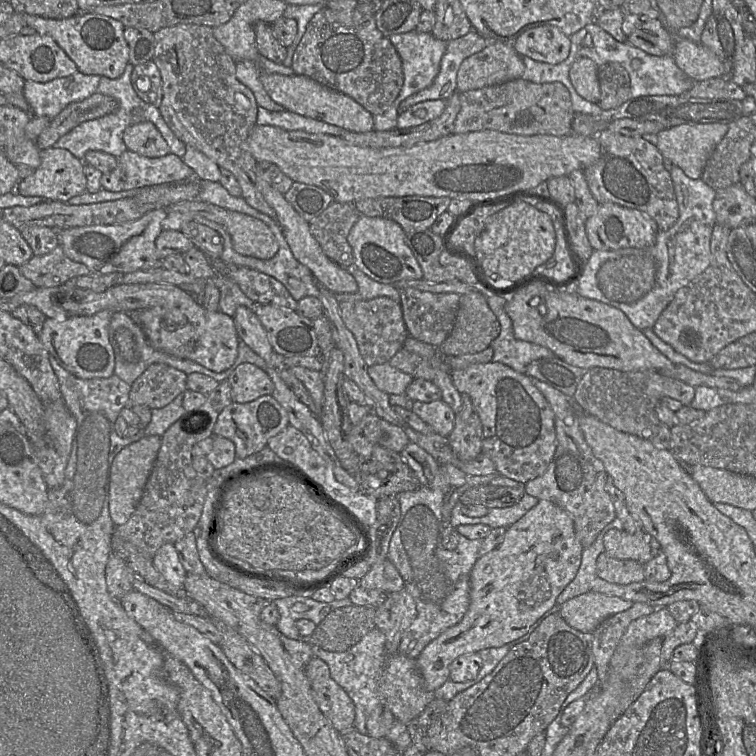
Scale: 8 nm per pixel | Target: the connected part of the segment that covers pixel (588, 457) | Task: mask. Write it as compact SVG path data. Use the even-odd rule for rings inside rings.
M531 377L531 382L546 398L554 413L556 450L545 473L525 484L525 493L539 500L551 501L567 511L574 521L576 537L585 549L616 518L613 502L605 490L607 473L584 438L570 398L536 378Z

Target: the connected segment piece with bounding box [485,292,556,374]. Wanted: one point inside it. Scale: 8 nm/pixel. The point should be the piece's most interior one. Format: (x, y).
(517, 354)

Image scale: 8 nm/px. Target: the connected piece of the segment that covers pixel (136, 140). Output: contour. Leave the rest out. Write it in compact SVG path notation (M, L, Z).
M150 121L128 126L123 132L123 140L128 150L145 157L158 158L170 153L167 142Z

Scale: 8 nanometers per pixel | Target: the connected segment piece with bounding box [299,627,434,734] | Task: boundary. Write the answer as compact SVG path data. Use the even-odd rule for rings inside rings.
M378 628L369 631L357 644L343 652L332 652L320 648L313 640L317 637L314 632L308 638L299 640L307 641L312 649L313 656L322 659L329 667L331 678L337 682L349 695L355 704L354 728L363 734L367 734L366 720L368 714L380 702L386 702L392 711L395 720L409 723L417 717L434 698L434 692L428 691L424 686L421 673L417 669L415 654L409 656L402 650L400 654L388 654L386 651L386 636Z

